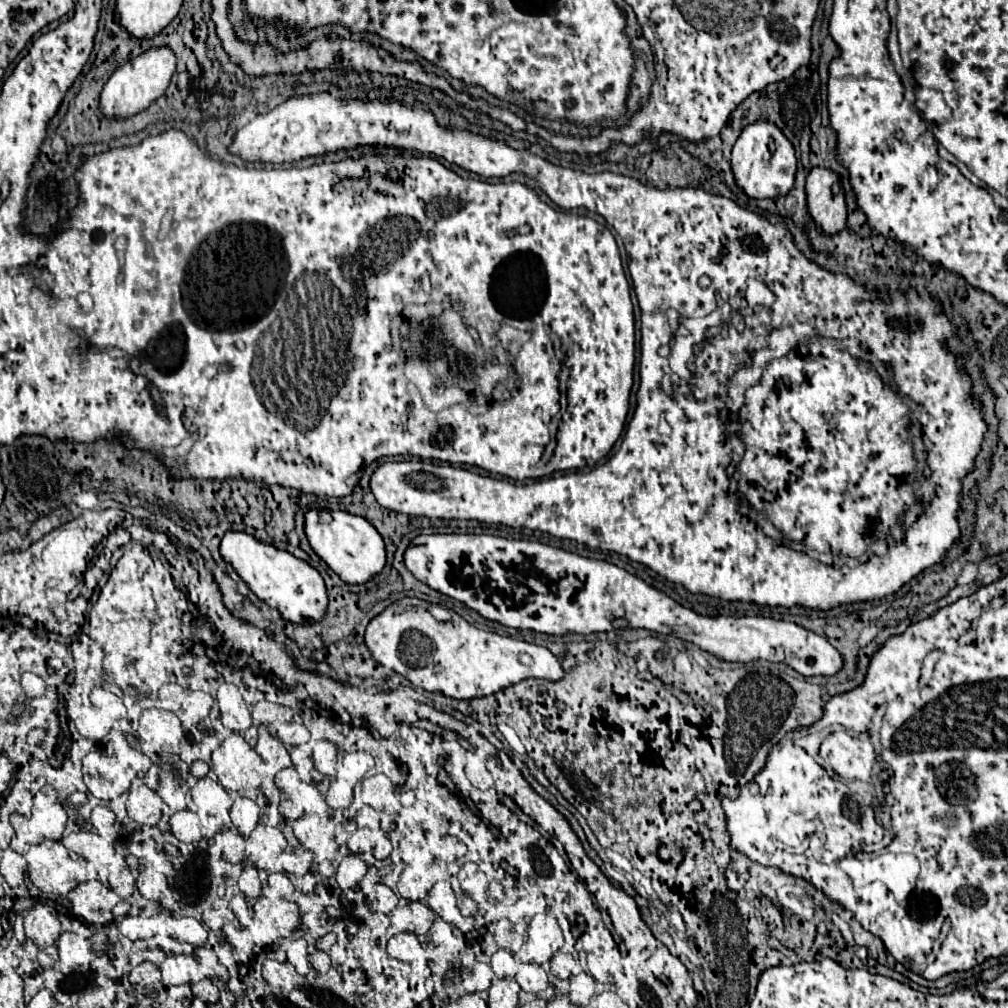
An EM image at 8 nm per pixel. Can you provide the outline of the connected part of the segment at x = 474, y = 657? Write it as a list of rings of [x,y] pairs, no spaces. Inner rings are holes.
[[[404,597],[386,607],[366,627],[366,645],[370,647],[372,657],[380,665],[404,675],[414,685],[456,699],[474,699],[492,695],[498,689],[510,687],[528,677],[558,681],[564,675],[560,661],[546,647],[480,631],[460,615],[452,615],[450,621],[436,621],[428,607],[428,601]],[[400,603],[412,603],[412,609],[396,613]]]

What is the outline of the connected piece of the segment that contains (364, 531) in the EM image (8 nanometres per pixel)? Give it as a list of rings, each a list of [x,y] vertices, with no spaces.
[[[308,511],[304,521],[306,521],[304,527],[306,527],[306,537],[310,541],[310,547],[346,583],[350,585],[364,583],[384,569],[386,563],[384,541],[368,519],[346,511],[332,511],[332,523],[324,523],[318,511]]]

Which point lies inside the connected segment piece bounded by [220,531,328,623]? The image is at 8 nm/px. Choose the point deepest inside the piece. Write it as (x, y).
(295, 588)

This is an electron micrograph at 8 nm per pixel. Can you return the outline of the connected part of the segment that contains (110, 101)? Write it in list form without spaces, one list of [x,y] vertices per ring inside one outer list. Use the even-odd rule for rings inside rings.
[[[166,47],[150,49],[150,51],[134,57],[126,65],[118,67],[112,73],[112,77],[104,83],[104,89],[100,93],[102,115],[106,115],[106,119],[128,119],[128,117],[134,117],[140,111],[148,109],[158,97],[164,95],[174,69],[176,69],[176,57]]]

